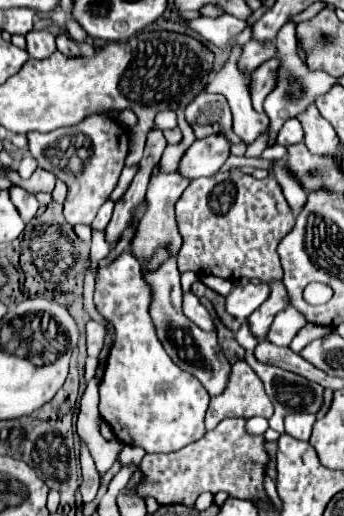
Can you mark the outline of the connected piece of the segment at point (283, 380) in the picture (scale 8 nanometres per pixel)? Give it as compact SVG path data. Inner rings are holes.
M246 356L246 362L264 382L266 394L274 404L274 416L270 418L270 428L284 432L282 418L292 412L316 414L322 406L322 388L298 374L286 372L282 368L262 364L254 356Z

